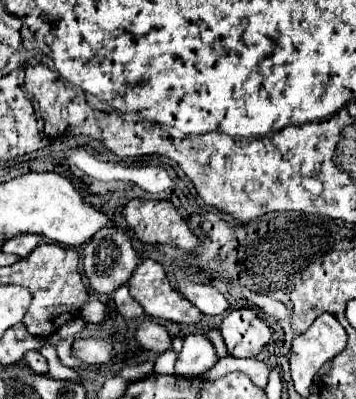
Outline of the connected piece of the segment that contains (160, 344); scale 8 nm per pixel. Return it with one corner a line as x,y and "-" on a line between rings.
153,320
141,322
135,338
145,350
151,350
151,352
165,352
171,348
171,336
163,326
155,324

